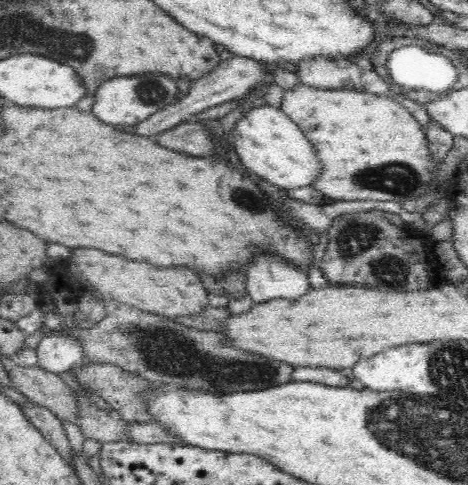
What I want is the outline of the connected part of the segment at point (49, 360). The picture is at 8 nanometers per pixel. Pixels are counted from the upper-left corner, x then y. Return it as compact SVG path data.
M57 330L42 338L35 350L38 356L37 366L48 373L68 376L71 370L76 370L82 363L83 351L77 339L61 335Z

